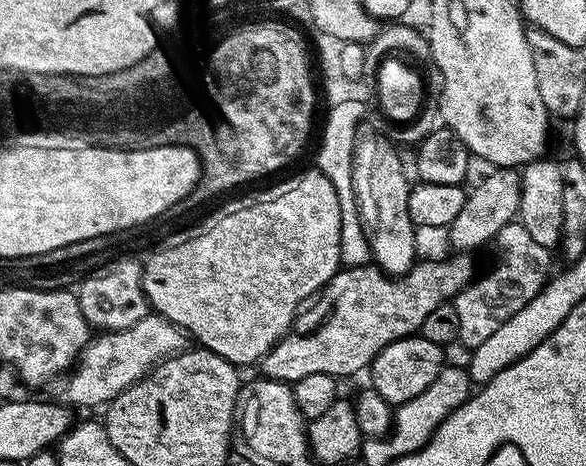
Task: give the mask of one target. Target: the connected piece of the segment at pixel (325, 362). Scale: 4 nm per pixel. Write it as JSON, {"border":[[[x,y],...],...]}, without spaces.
{"border":[[[455,252],[444,261],[419,260],[412,268],[395,279],[382,272],[377,265],[351,265],[339,268],[338,274],[299,312],[292,327],[271,347],[268,355],[260,362],[265,376],[271,381],[293,383],[304,379],[304,375],[332,375],[339,379],[350,377],[353,373],[369,370],[374,357],[392,343],[417,334],[422,328],[424,318],[435,307],[440,307],[458,296],[476,276],[473,256],[465,252]]]}

